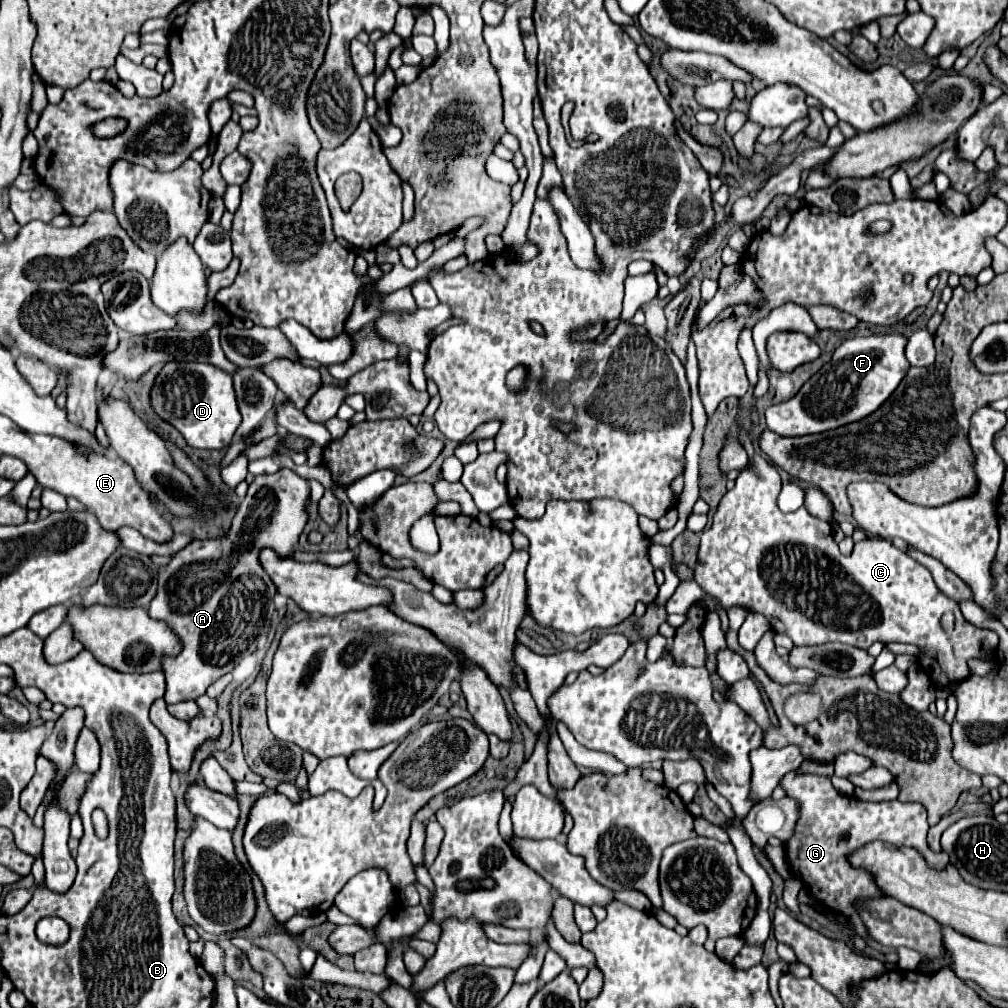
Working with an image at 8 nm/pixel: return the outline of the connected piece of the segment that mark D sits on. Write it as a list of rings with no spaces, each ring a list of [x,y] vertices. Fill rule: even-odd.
[[[164,363],[150,391],[150,405],[160,419],[174,425],[186,443],[196,449],[228,447],[242,421],[232,387],[232,375],[208,363]]]

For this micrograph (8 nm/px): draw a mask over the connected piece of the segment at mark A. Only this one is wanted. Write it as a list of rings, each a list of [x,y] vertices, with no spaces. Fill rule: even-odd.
[[[280,469],[274,475],[258,475],[254,483],[248,487],[246,497],[238,505],[236,517],[232,519],[232,527],[228,535],[222,539],[202,539],[192,541],[188,547],[178,551],[166,567],[160,567],[158,593],[152,599],[148,613],[152,619],[166,621],[180,639],[184,639],[184,651],[176,659],[164,659],[164,675],[168,683],[168,691],[164,695],[166,703],[180,703],[188,699],[198,699],[206,693],[206,689],[218,681],[222,675],[234,669],[234,657],[246,651],[246,647],[256,639],[258,631],[270,623],[274,615],[274,595],[276,585],[260,565],[260,551],[270,547],[278,557],[288,557],[294,553],[298,545],[298,537],[308,523],[308,505],[310,485],[308,479],[300,477],[292,469]]]

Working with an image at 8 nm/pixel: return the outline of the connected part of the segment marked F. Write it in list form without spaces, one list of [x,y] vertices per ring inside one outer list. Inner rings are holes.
[[[870,335],[870,337],[854,337],[854,339],[844,341],[834,351],[832,359],[816,375],[812,375],[792,399],[766,409],[768,429],[778,435],[786,435],[786,437],[814,435],[814,433],[838,429],[842,425],[860,421],[866,415],[872,415],[892,395],[892,391],[900,385],[900,381],[904,379],[904,375],[910,367],[910,363],[904,357],[906,341],[908,339],[904,335]]]

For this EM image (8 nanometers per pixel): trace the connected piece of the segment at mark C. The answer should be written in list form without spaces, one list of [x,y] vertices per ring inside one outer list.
[[[754,455],[754,467],[740,473],[734,489],[722,497],[712,517],[712,525],[702,533],[694,579],[706,593],[706,597],[700,599],[700,605],[708,613],[716,611],[718,605],[722,609],[740,605],[748,611],[762,613],[772,629],[786,633],[794,645],[820,645],[838,641],[868,649],[876,641],[884,645],[892,641],[912,643],[918,645],[930,659],[926,671],[932,673],[932,681],[938,683],[938,687],[966,679],[968,659],[976,655],[992,655],[992,649],[998,645],[998,635],[968,623],[962,617],[958,603],[936,587],[932,573],[924,565],[898,551],[886,539],[866,539],[854,543],[852,555],[842,555],[838,551],[838,543],[832,537],[830,523],[810,515],[804,507],[786,515],[778,509],[778,481],[778,471],[762,455]]]

